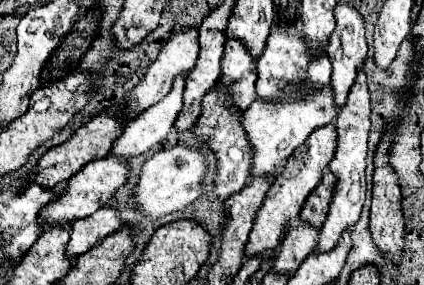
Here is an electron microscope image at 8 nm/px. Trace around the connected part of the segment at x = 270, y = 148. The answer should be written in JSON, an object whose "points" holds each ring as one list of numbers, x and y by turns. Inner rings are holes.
{"points":[[332,88,322,90,322,94,314,94,310,102,278,102,278,106,266,106,264,102,252,102,250,110,242,114,240,124,246,132,246,138,250,142,250,148,254,152,252,156,252,178,266,178,266,176,278,176,284,172,284,166,290,158,290,154,306,142,308,134,314,132,320,126,330,124,336,118,338,110,332,102]]}

